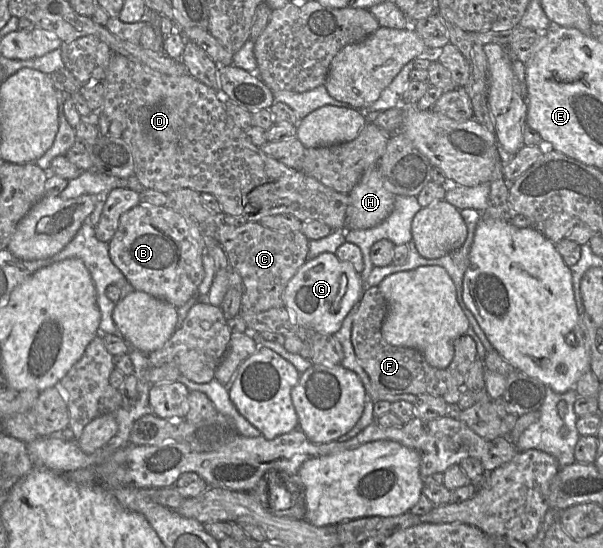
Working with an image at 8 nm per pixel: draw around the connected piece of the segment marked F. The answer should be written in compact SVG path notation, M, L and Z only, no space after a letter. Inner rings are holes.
M369 287L364 291L359 301L351 333L356 357L378 390L390 394L410 393L443 396L464 385L468 371L477 358L476 343L468 334L461 335L454 340L454 357L450 365L444 369L439 369L431 366L419 350L393 346L386 342L381 333L386 314L387 302L379 287Z

